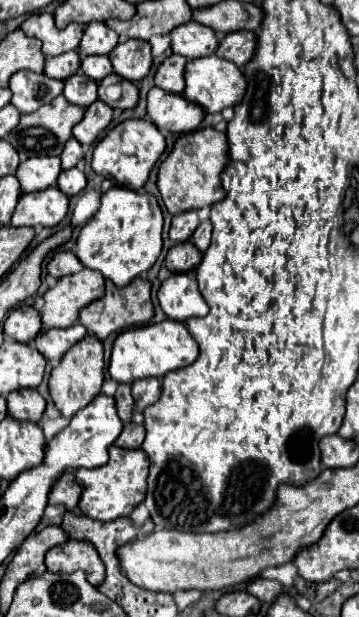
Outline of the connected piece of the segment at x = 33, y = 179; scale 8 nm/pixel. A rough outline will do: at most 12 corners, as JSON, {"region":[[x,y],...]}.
{"region":[[34,156],[18,166],[22,192],[56,186],[60,158]]}

